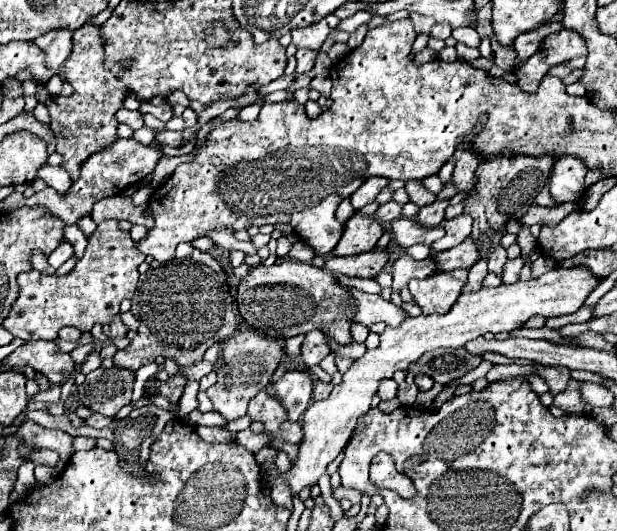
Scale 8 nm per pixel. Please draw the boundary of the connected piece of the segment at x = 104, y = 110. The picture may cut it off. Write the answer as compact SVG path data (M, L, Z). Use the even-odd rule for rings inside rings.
M87 23L73 33L73 51L63 65L63 77L71 83L73 95L47 99L45 105L51 115L51 131L57 139L55 151L63 157L61 167L65 167L75 181L79 177L81 165L89 155L103 151L117 137L115 113L123 109L123 101L129 95L129 87L121 85L117 75L105 67L105 49L101 41L101 25Z

